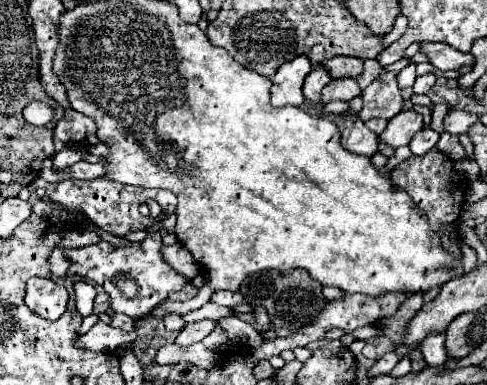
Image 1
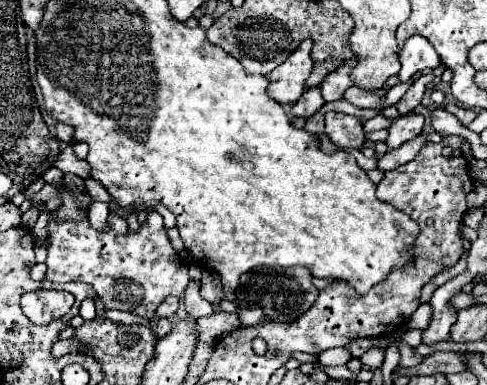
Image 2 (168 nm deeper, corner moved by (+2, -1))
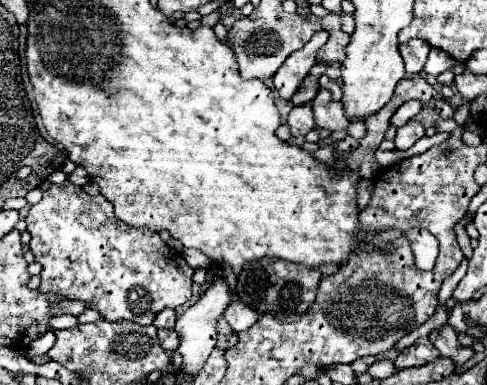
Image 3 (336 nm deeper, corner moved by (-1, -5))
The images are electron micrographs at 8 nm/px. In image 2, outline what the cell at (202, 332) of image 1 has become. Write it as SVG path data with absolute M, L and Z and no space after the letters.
M220 311L220 313L212 313L208 317L196 319L196 327L198 327L198 339L200 341L218 343L218 339L222 339L226 333L238 329L240 321L238 321L236 313Z

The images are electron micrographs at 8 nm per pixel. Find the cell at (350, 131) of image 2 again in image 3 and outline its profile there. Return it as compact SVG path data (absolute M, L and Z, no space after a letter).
M325 87L319 89L319 93L315 95L311 107L313 107L313 113L315 113L317 127L329 129L333 133L331 137L335 141L347 137L345 129L349 125L349 119L343 115L343 105L339 101L335 101Z

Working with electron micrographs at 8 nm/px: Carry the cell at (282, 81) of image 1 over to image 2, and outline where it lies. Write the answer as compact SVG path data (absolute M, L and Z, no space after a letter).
M310 39L304 41L302 47L298 47L286 59L286 63L276 67L268 75L268 81L270 81L268 95L274 97L278 103L282 103L282 105L296 103L298 97L304 93L306 79L314 65L314 61L310 59L310 47L312 47L312 41Z

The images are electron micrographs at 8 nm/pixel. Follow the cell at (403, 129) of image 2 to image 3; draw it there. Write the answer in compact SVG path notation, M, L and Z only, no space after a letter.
M409 121L407 125L403 125L401 129L397 129L397 137L395 137L395 147L405 151L409 147L413 147L421 137L425 135L425 127L419 121Z

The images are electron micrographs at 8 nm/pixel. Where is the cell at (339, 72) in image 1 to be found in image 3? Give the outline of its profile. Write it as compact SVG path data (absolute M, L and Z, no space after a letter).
M315 63L315 67L309 71L309 75L305 77L305 83L301 83L301 87L297 89L297 95L293 95L291 103L297 105L305 105L311 103L313 97L319 91L319 75L325 71L325 63Z

